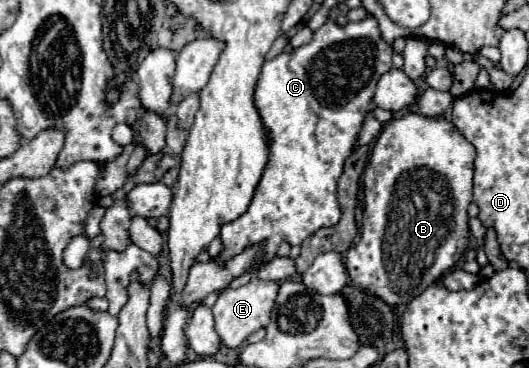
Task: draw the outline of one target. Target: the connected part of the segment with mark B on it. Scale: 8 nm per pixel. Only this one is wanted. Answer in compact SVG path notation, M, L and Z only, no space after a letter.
M407 113L405 117L393 117L391 121L383 123L373 147L371 147L371 157L369 163L363 171L363 225L361 225L361 241L353 247L347 249L345 253L345 269L355 285L361 285L369 293L381 297L387 305L397 307L397 305L407 305L413 301L417 295L421 295L427 287L435 285L445 273L449 273L455 263L463 257L467 245L469 245L469 217L467 217L467 207L471 203L471 189L473 189L473 161L475 161L475 147L461 135L461 131L447 121L443 115L441 117L425 117L419 113Z

